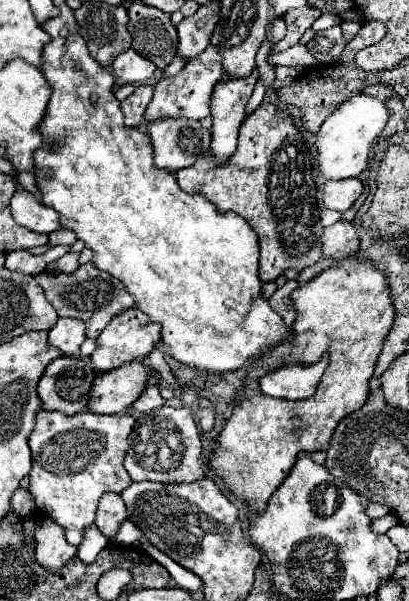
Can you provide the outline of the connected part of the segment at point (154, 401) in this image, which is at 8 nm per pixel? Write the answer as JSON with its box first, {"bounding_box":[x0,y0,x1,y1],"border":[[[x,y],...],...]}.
{"bounding_box":[131,384,165,412],"border":[[[147,384],[145,390],[141,392],[141,398],[137,398],[131,406],[133,406],[137,412],[149,412],[149,410],[161,408],[163,404],[165,404],[165,400],[161,398],[159,388],[153,386],[153,384]]]}

